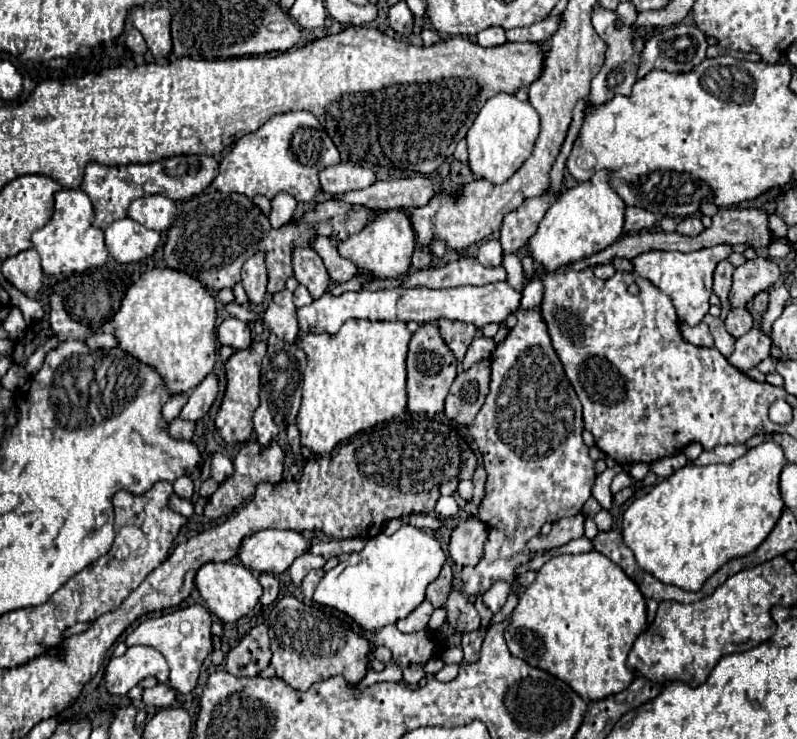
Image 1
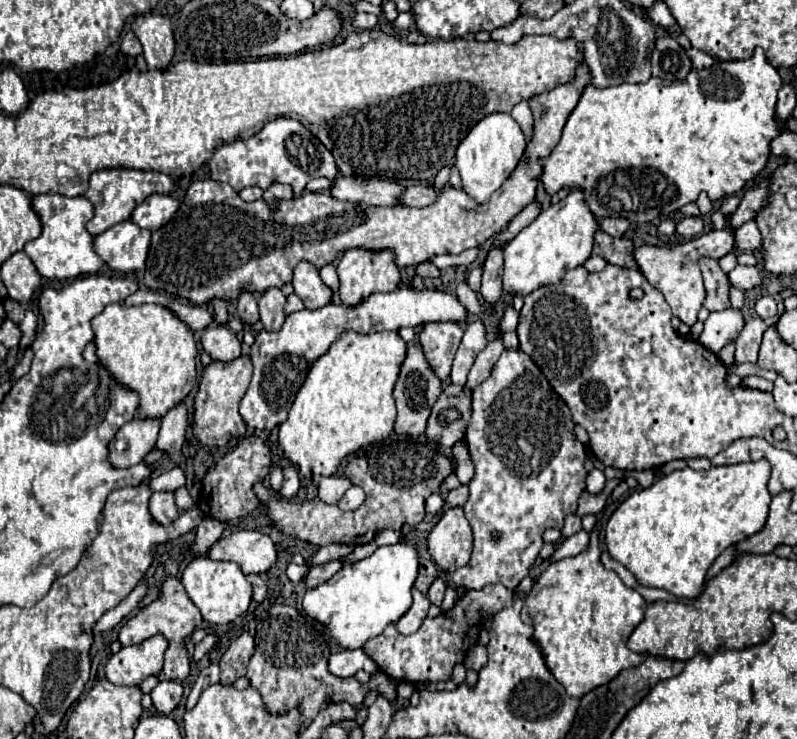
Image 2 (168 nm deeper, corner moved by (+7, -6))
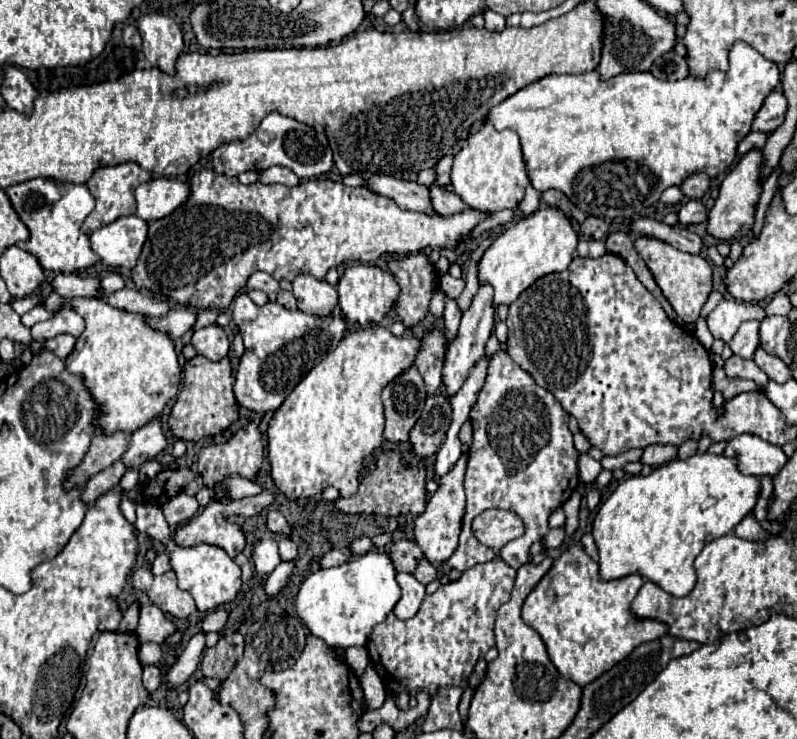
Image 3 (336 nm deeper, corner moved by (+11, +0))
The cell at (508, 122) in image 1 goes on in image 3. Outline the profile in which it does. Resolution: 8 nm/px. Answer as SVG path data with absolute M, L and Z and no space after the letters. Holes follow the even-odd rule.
M484 121L480 129L468 131L466 137L462 137L456 143L452 165L452 187L454 193L460 195L462 201L472 209L486 213L512 209L522 201L526 185L528 175L516 131L512 129L496 131L490 121Z

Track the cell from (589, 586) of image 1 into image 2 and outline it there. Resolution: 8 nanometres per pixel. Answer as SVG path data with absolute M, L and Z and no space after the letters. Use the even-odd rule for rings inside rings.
M598 531L590 533L588 547L568 559L554 561L528 593L522 619L532 623L534 639L542 647L544 661L552 675L572 697L606 685L622 669L640 665L646 653L634 653L626 641L634 627L644 619L646 601L642 595L622 583L622 579L600 563Z

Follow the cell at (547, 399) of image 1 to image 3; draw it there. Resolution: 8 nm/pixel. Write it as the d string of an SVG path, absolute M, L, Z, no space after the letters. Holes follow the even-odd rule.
M498 351L488 365L488 377L478 393L478 401L470 409L470 423L474 429L474 443L468 453L468 467L466 467L466 479L464 479L464 491L466 491L466 515L462 521L462 533L460 533L460 545L454 551L454 555L446 561L448 569L466 571L474 565L488 563L494 559L502 559L512 569L518 569L520 565L528 563L530 559L530 545L534 541L542 541L548 533L548 517L554 509L562 507L568 497L576 491L578 485L578 451L572 443L572 433L568 431L568 415L562 409L562 405L554 399L554 395L532 379L528 371L518 367L508 351ZM486 509L508 509L516 513L524 521L524 535L520 539L510 541L504 549L494 551L486 545L482 545L474 533L472 533L472 519L480 515Z

